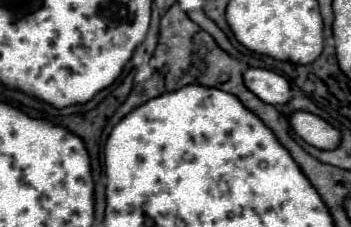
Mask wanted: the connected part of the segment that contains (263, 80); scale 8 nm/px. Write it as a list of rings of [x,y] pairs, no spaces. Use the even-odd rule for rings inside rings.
[[[248,68],[244,72],[244,84],[262,102],[272,104],[272,106],[282,106],[292,98],[292,90],[290,90],[288,80],[272,70]]]

